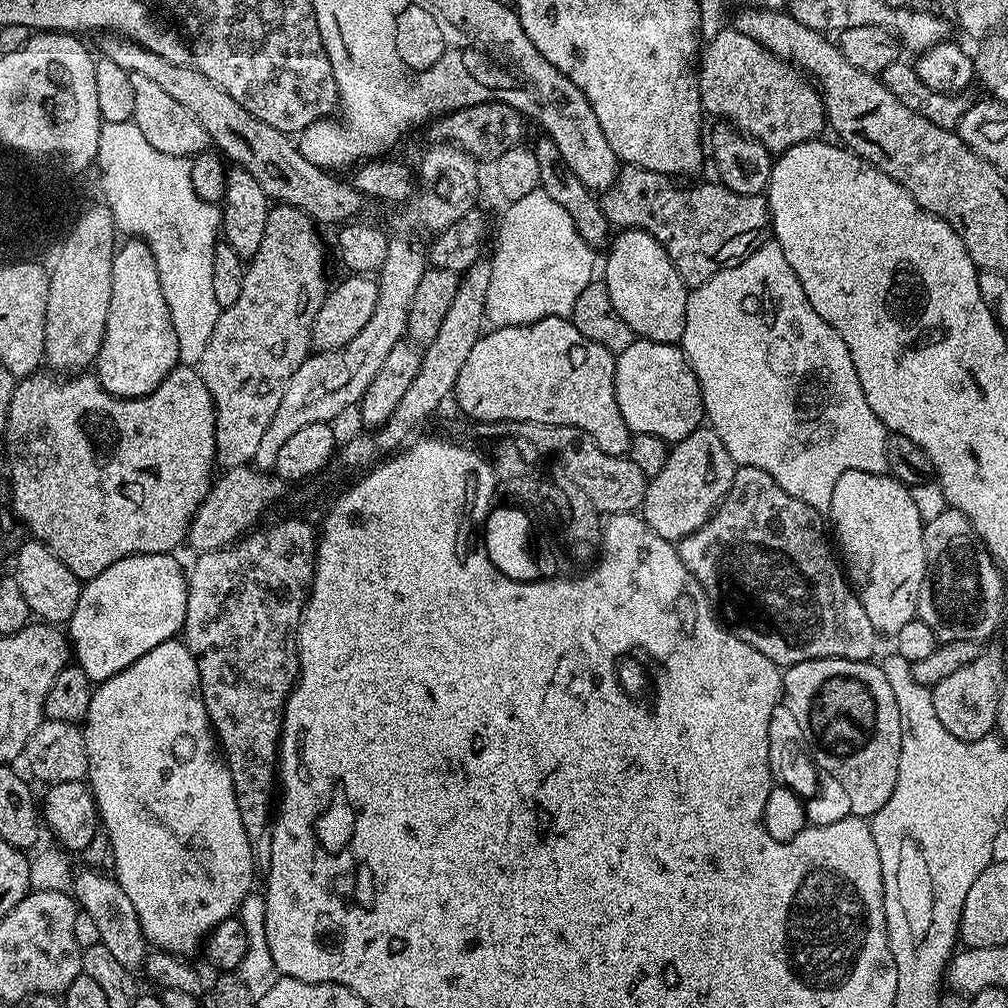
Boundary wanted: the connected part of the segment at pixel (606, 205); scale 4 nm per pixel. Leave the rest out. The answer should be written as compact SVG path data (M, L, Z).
M621 167L616 180L603 193L602 207L609 225L620 230L637 228L653 236L689 289L706 282L727 265L743 260L770 239L772 215L764 196L734 194L719 182L697 188L679 188L676 182L654 170Z

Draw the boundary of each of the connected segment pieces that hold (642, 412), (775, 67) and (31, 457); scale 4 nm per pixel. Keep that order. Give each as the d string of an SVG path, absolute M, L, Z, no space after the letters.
M633 339L632 344L616 356L616 397L618 410L622 410L622 418L626 418L628 431L633 434L654 434L675 442L694 434L694 430L706 420L698 378L684 356L684 349L675 344Z
M734 26L721 27L719 34L711 37L711 39L707 41L706 47L703 49L702 55L698 60L698 79L700 81L700 102L703 111L707 113L707 115L709 112L710 115L716 116L712 118L719 118L721 121L731 124L732 127L737 128L739 132L743 132L745 136L751 136L753 140L757 140L762 146L766 146L769 152L773 154L782 153L790 146L798 146L807 140L815 140L823 133L820 131L825 131L826 117L824 114L824 97L815 83L813 83L811 79L801 75L787 60L778 58L770 50L766 50L758 42L754 42L754 38L746 38L746 34L742 34Z
M177 366L153 390L145 396L135 396L129 400L123 396L111 396L92 374L72 374L61 378L48 370L41 370L23 377L13 387L10 406L8 407L8 421L2 430L4 444L8 447L8 476L10 481L10 495L12 509L19 516L21 524L35 539L47 546L66 566L70 566L73 574L87 582L102 574L108 566L127 556L175 553L176 547L188 539L188 525L192 523L194 514L200 503L206 499L214 483L212 468L216 462L216 411L214 402L210 398L210 390L206 390L206 382L202 382L199 371L192 366Z

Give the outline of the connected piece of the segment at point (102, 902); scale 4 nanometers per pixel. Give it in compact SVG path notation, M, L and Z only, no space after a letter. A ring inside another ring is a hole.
M77 871L74 876L74 899L83 912L94 918L94 923L98 925L100 943L106 946L106 950L110 950L110 955L117 962L126 966L128 972L135 973L143 965L146 941L138 916L134 914L134 906L131 905L130 898L126 898L120 883L111 875Z

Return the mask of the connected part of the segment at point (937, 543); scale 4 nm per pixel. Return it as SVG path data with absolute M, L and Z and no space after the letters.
M945 508L938 518L927 521L924 526L924 549L926 550L926 570L922 590L918 590L916 615L930 630L934 630L937 641L966 642L974 640L984 642L987 636L996 632L1000 624L1000 615L1004 612L1004 580L996 561L978 538L974 526L958 510Z

